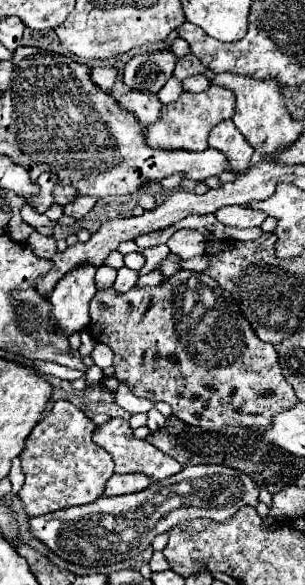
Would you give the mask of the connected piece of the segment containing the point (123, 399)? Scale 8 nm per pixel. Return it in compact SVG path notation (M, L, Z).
M120 383L118 391L116 391L116 405L126 409L128 413L148 413L150 409L154 409L154 403L150 403L146 399L138 399L136 395L130 393L130 389L124 383Z

